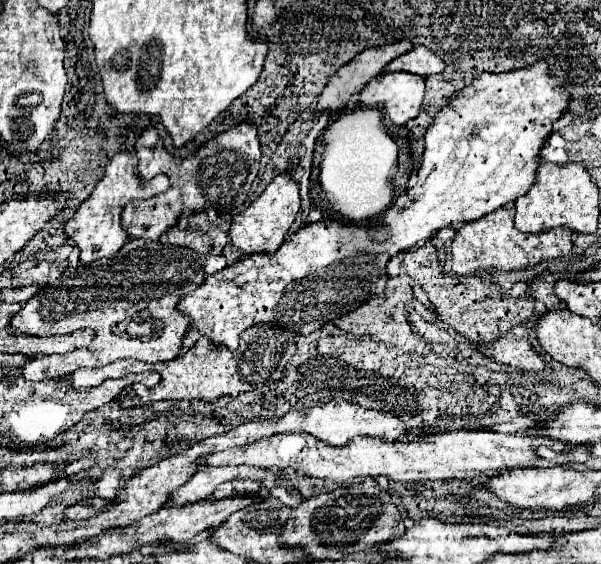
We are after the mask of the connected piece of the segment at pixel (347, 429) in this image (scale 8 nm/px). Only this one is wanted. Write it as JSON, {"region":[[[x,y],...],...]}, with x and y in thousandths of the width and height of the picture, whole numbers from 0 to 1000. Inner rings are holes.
{"region":[[[554,707],[534,722],[517,722],[517,725],[504,725],[504,729],[484,729],[478,736],[471,736],[468,743],[451,743],[444,746],[451,754],[441,754],[444,757],[444,771],[454,771],[454,768],[514,768],[521,775],[527,775],[531,782],[541,782],[547,789],[557,789],[557,793],[567,793],[567,789],[577,789],[584,778],[597,775],[597,771],[614,771],[614,775],[644,775],[644,782],[664,782],[664,778],[674,778],[677,771],[677,757],[674,750],[657,739],[654,732],[647,729],[637,729],[637,725],[607,725],[607,722],[597,722],[597,718],[587,718],[574,707]]]}

